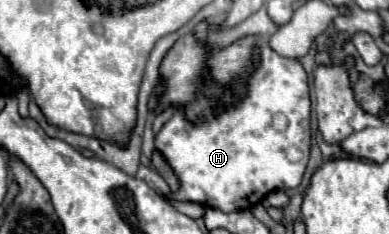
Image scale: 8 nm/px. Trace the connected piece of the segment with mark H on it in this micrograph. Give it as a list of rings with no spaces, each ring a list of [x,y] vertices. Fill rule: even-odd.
[[[249,35],[243,39],[237,39],[227,49],[221,49],[219,53],[213,53],[209,61],[209,69],[215,81],[229,87],[231,79],[245,71],[249,65],[249,49],[253,45],[261,47],[261,65],[249,79],[249,93],[247,97],[227,111],[219,113],[213,119],[205,119],[199,125],[191,125],[185,121],[183,111],[175,111],[173,117],[163,125],[163,129],[155,137],[155,147],[165,155],[167,163],[171,165],[173,173],[179,179],[179,189],[175,193],[167,193],[165,199],[175,201],[193,201],[205,207],[221,209],[223,213],[239,211],[239,209],[251,209],[257,205],[267,193],[275,189],[293,189],[301,183],[301,177],[305,173],[307,161],[309,161],[309,145],[311,145],[311,131],[309,131],[309,113],[311,113],[311,101],[309,101],[309,87],[307,87],[307,73],[303,65],[297,59],[285,59],[277,53],[271,53],[269,45],[261,43],[259,35]],[[283,113],[283,129],[277,127],[275,117]],[[297,149],[303,157],[293,159],[289,157],[289,151]]]

